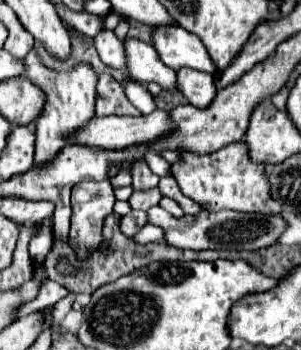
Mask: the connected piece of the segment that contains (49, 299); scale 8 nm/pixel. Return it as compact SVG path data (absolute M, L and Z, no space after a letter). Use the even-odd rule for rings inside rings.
M51 281L45 283L45 287L41 287L41 295L29 303L29 307L21 307L21 315L25 315L25 311L35 311L37 307L47 307L47 305L55 305L59 299L63 299L69 291L65 287L61 287L59 283Z

